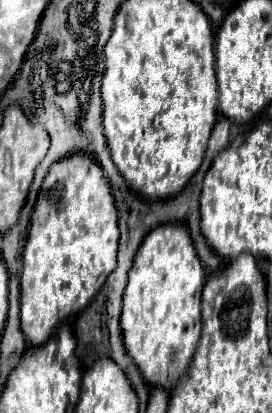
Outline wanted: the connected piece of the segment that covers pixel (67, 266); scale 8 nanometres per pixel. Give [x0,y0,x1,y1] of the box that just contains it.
[21,156,119,346]

